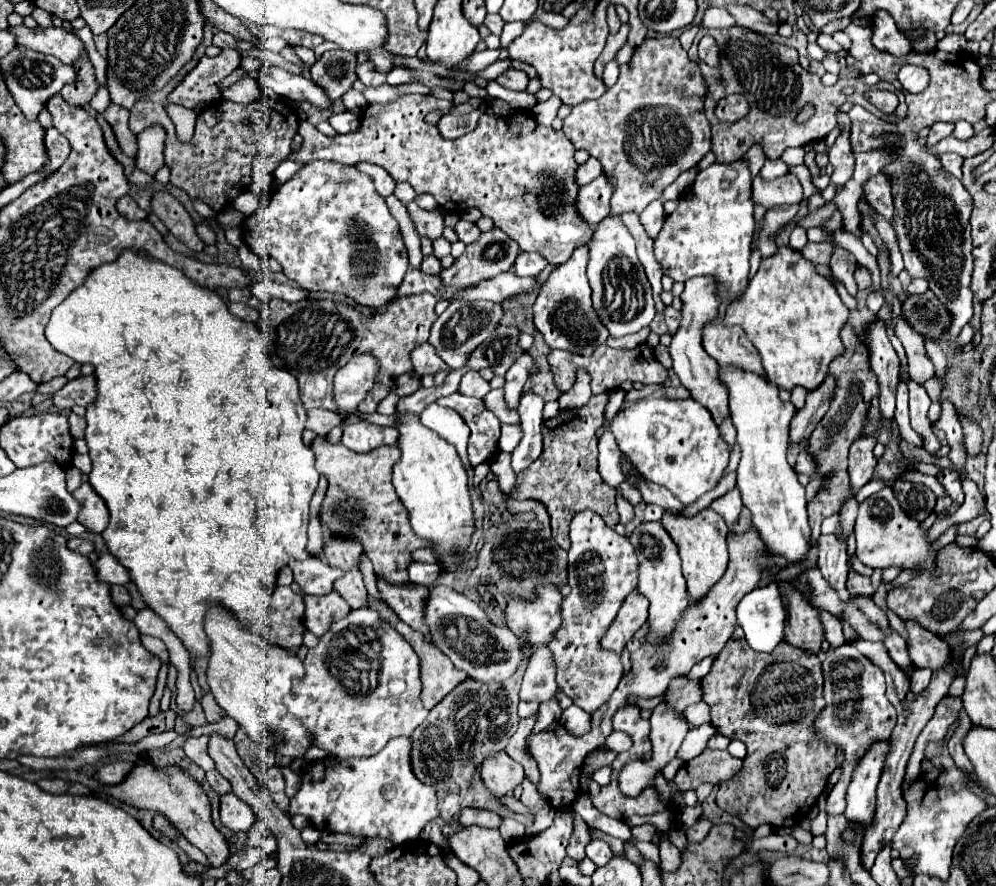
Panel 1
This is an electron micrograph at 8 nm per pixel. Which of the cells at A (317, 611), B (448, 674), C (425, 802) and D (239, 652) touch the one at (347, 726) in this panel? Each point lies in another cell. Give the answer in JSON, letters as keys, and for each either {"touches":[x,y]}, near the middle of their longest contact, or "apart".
{"A":{"touches":[333,622]},"B":{"touches":[411,647]},"C":{"touches":[374,753]},"D":{"touches":[291,712]}}

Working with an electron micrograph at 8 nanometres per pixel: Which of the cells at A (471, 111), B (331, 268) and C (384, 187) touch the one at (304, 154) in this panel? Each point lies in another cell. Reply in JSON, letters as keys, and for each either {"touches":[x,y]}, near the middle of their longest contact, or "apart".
{"A":{"touches":[462,135]},"B":{"touches":[330,160]},"C":{"touches":[381,167]}}

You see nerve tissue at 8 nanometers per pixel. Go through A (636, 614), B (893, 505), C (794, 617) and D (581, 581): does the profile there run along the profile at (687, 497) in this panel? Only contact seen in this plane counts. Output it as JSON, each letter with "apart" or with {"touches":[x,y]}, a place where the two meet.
{"A":"apart","B":"apart","C":"apart","D":"apart"}

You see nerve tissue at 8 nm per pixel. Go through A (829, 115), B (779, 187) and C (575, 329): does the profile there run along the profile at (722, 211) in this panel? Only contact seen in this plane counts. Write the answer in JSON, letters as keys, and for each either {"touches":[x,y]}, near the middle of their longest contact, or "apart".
{"A":{"touches":[729,162]},"B":{"touches":[751,191]},"C":"apart"}

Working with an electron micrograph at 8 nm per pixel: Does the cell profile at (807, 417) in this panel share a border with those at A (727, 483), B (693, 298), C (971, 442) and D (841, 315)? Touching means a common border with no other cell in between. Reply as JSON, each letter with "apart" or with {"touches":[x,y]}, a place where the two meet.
{"A":"apart","B":"apart","C":"apart","D":{"touches":[820,385]}}

